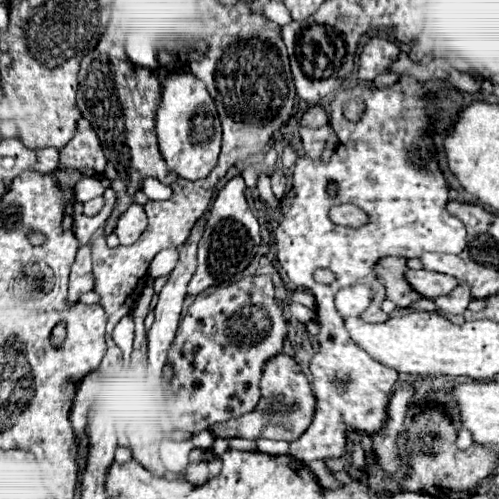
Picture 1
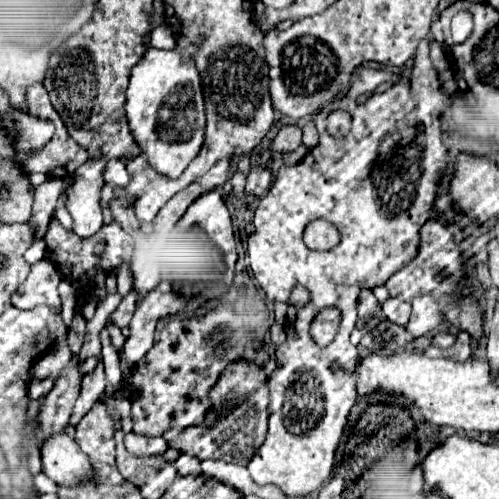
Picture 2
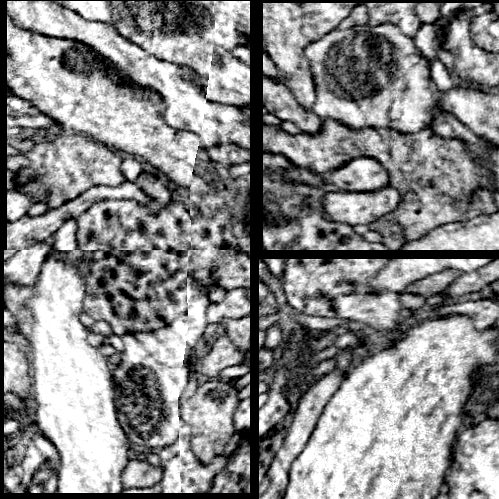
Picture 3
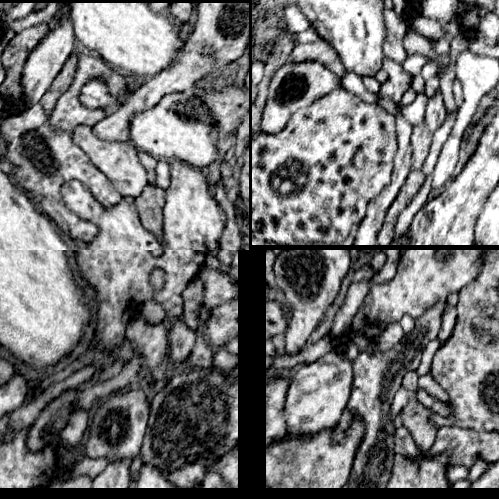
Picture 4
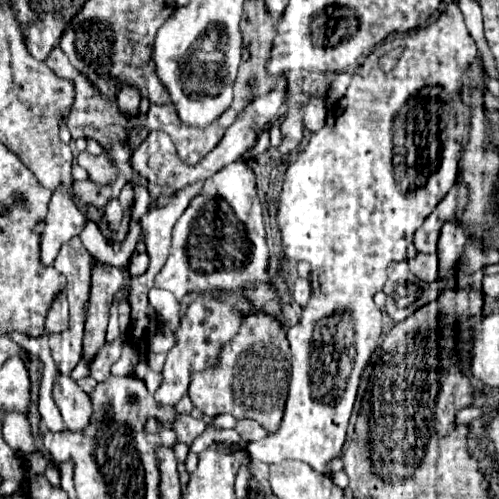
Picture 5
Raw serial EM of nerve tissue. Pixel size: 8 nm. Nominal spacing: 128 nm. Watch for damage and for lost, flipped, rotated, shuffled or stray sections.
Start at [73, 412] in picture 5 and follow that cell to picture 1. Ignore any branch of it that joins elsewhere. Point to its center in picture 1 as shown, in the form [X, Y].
[269, 493]

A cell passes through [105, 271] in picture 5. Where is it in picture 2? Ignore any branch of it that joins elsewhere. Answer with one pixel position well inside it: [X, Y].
[56, 410]

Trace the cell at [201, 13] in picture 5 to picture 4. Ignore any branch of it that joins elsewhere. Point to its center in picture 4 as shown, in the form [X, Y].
[317, 396]

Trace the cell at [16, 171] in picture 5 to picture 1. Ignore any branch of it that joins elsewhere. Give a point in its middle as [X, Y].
[1, 386]

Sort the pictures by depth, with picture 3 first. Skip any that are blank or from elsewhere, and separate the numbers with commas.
3, 4, 1, 2, 5

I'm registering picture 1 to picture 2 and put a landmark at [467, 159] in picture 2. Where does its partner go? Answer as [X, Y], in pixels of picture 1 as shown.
[488, 133]

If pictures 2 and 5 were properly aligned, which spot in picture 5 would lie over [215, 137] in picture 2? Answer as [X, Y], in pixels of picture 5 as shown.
[241, 95]

